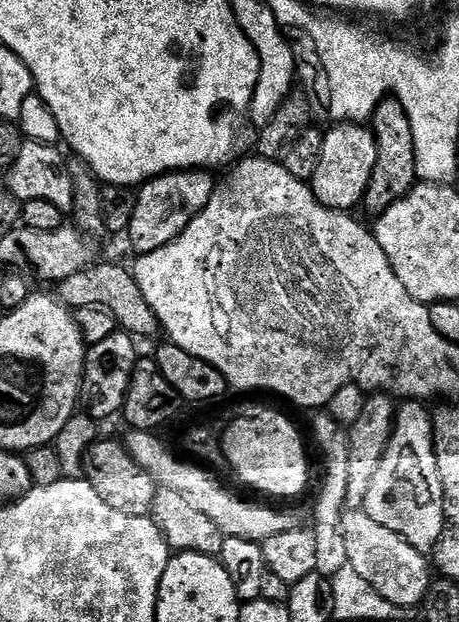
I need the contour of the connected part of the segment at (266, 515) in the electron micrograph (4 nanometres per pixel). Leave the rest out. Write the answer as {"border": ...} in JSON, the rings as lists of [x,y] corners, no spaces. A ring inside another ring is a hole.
{"border":[[[137,429],[130,434],[131,438],[126,438],[125,444],[127,450],[131,452],[133,459],[137,463],[141,463],[141,467],[145,467],[145,471],[149,471],[151,478],[155,480],[156,486],[164,489],[172,489],[177,491],[177,495],[185,495],[185,499],[193,507],[197,507],[197,511],[202,511],[208,519],[213,519],[213,523],[217,523],[217,527],[221,527],[224,537],[236,537],[237,539],[249,539],[250,541],[262,542],[269,539],[273,535],[279,535],[281,531],[289,531],[296,528],[297,521],[294,521],[287,513],[282,513],[279,509],[270,509],[267,505],[258,505],[255,501],[246,501],[243,497],[238,497],[235,493],[230,493],[217,478],[214,472],[208,471],[202,464],[192,463],[190,460],[182,461],[179,457],[174,457],[169,450],[163,446],[163,441],[154,432]]]}

